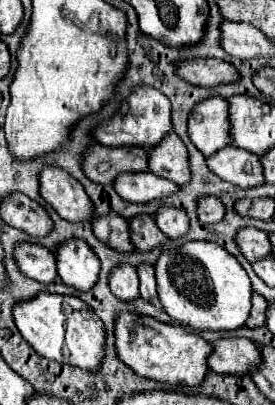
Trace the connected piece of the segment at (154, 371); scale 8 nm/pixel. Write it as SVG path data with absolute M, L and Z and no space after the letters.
M121 313L121 317L117 317L115 337L121 361L125 361L125 365L141 377L161 381L171 387L199 387L209 373L207 357L213 353L213 345L203 341L199 335L189 333L181 325L167 325L155 321L153 317Z

